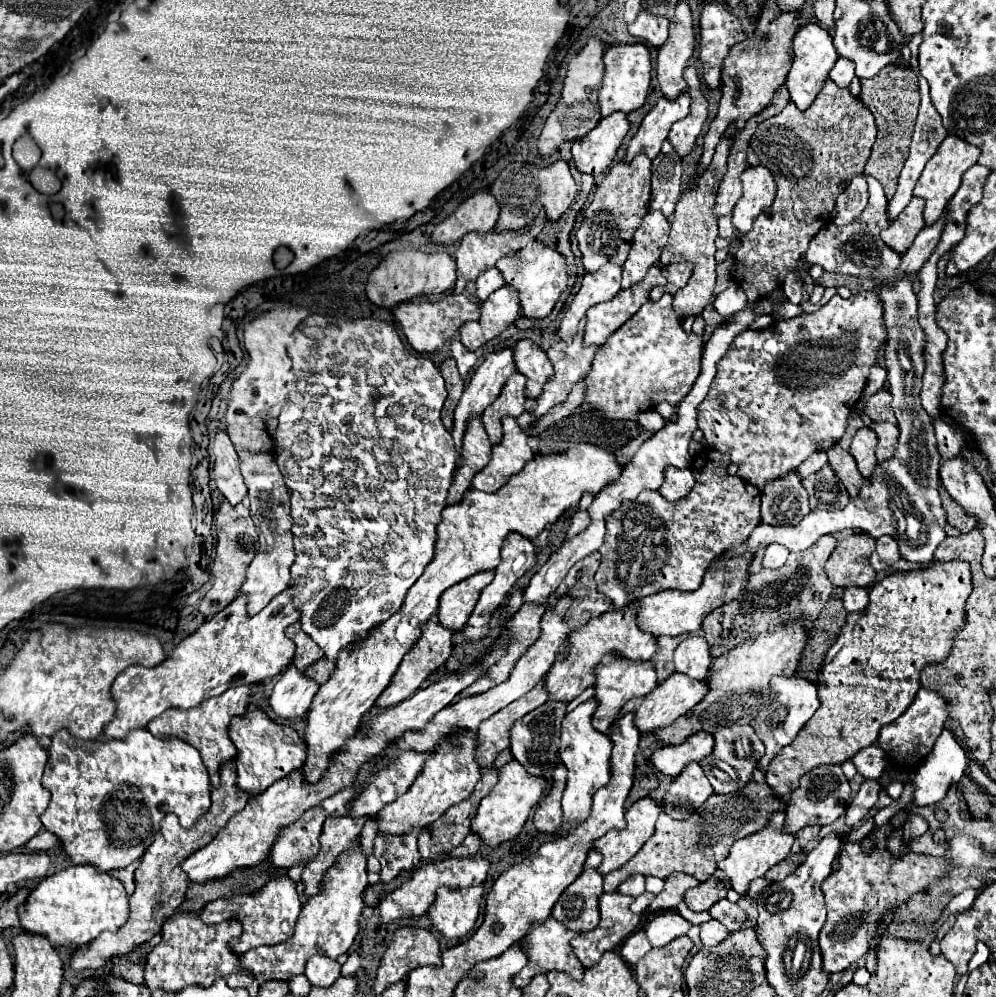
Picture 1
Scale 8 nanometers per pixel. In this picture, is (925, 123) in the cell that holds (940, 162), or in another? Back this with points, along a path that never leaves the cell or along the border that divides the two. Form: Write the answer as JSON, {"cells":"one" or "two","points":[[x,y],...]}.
{"cells":"two","points":[[913,197],[913,191],[922,170],[926,167],[928,160],[938,151],[940,144],[946,139],[946,136],[949,135]]}

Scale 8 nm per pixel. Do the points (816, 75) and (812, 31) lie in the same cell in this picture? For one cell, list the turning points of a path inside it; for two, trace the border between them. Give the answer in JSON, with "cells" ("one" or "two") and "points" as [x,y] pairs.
{"cells":"one","points":[[818,53]]}

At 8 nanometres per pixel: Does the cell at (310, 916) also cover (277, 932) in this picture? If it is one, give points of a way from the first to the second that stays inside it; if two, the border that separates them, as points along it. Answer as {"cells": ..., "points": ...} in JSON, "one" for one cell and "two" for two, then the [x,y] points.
{"cells":"two","points":[[239,957],[260,946],[287,942],[292,937],[292,934],[294,934],[295,925],[303,908],[304,900]]}

